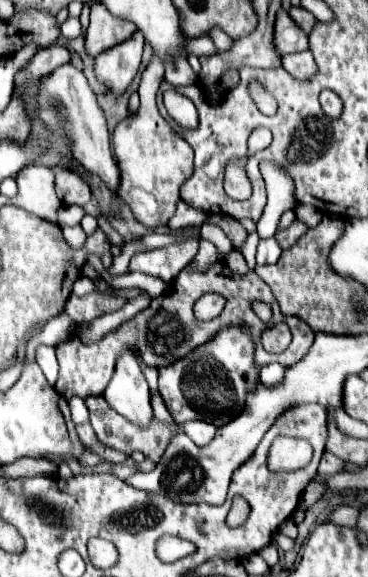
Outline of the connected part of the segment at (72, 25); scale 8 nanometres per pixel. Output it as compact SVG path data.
M70 16L70 18L60 26L60 30L62 30L62 36L64 36L64 38L68 38L68 40L78 38L78 36L82 34L80 20L78 20L78 18L72 18L72 16Z

